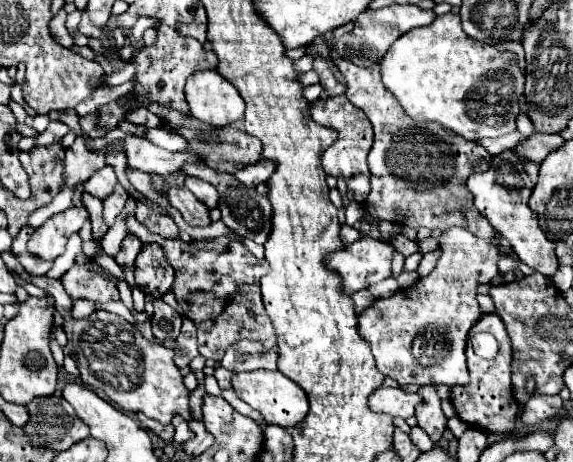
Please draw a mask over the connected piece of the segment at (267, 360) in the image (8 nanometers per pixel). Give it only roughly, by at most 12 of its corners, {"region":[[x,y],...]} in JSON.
{"region":[[240,340],[220,366],[232,372],[276,370],[278,353]]}

